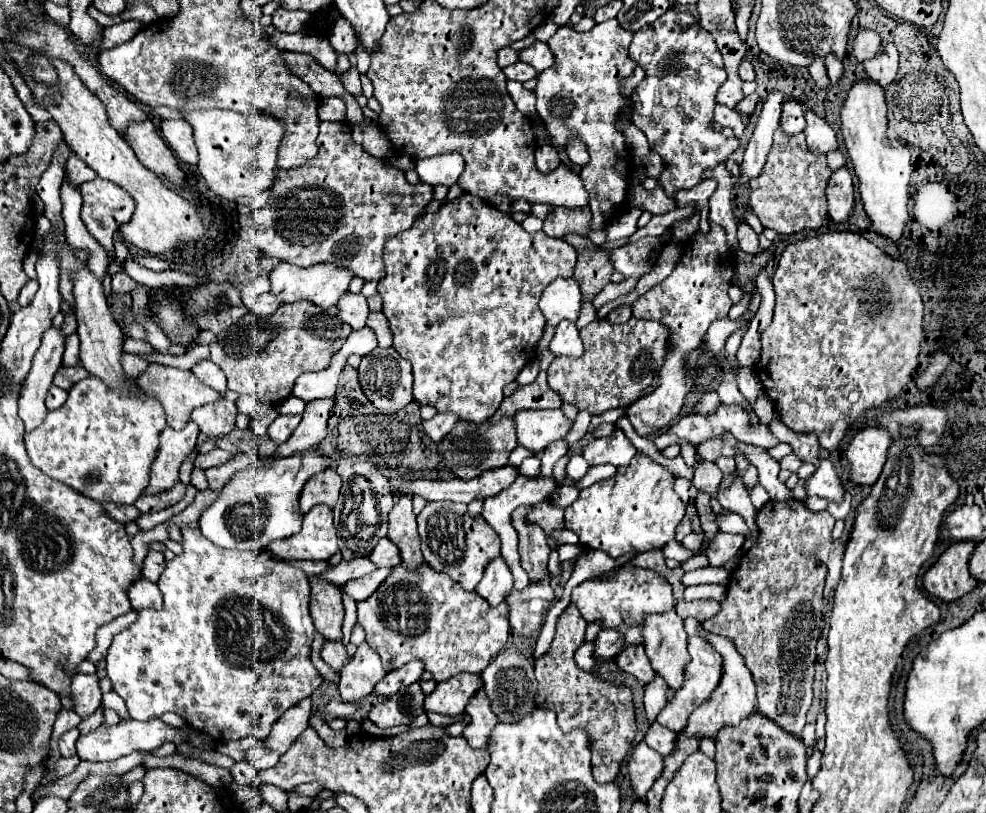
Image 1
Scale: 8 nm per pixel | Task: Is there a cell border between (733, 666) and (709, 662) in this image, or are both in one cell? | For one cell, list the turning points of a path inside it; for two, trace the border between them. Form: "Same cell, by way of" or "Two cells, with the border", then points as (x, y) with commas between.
Two cells, with the border (682, 731), (685, 721), (688, 721), (688, 716), (697, 707), (711, 700), (712, 694), (718, 689), (723, 676), (722, 655), (705, 637)

